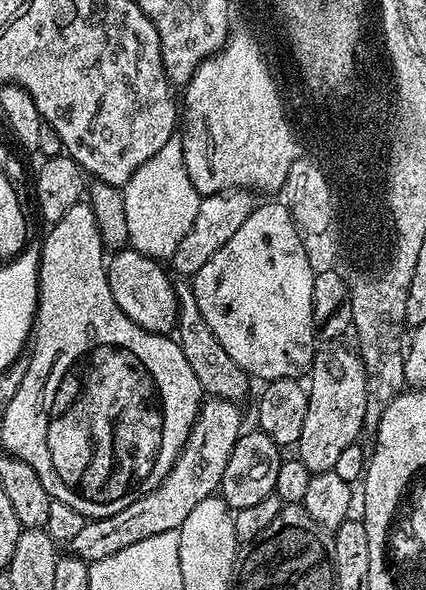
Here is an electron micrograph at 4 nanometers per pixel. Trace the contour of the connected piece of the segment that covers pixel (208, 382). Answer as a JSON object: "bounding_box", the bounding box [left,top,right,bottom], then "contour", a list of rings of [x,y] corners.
{"bounding_box":[174,278,250,401],"contour":[[[180,278],[175,281],[176,301],[178,302],[178,318],[176,319],[176,330],[174,339],[179,344],[182,354],[186,354],[186,362],[190,362],[190,370],[200,383],[201,393],[217,400],[243,401],[243,396],[248,392],[250,377],[248,373],[226,354],[222,342],[214,338],[214,330],[210,330],[206,318],[202,318],[202,310],[198,310],[198,302],[192,293],[191,283],[187,279]]]}

